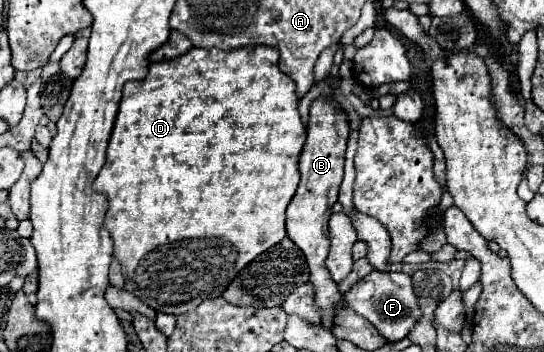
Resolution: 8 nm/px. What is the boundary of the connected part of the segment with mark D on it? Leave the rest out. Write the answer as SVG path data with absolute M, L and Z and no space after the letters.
M191 47L185 55L151 63L149 73L141 81L127 81L123 87L123 99L119 105L119 113L115 119L115 127L107 147L107 161L93 181L93 189L103 193L109 199L109 209L105 213L103 227L109 231L113 239L113 257L119 259L121 271L125 277L125 291L133 293L145 305L153 307L157 313L181 315L195 309L205 299L219 297L229 281L259 253L277 245L285 233L285 209L293 199L299 185L299 155L303 151L303 143L307 139L305 125L301 123L297 105L299 99L295 95L295 83L277 69L279 53L273 47L241 47L235 51L221 49L197 49Z

